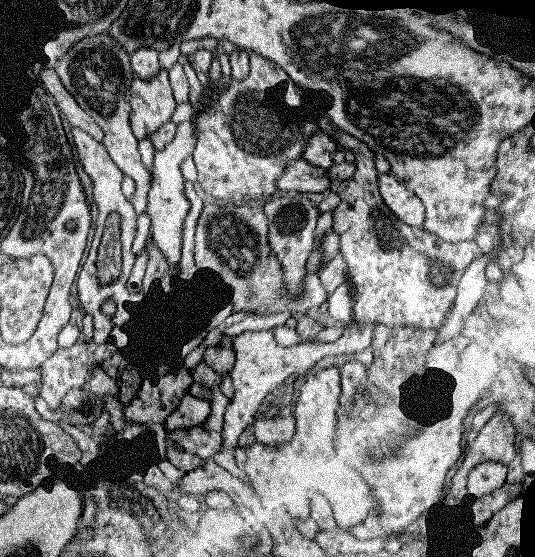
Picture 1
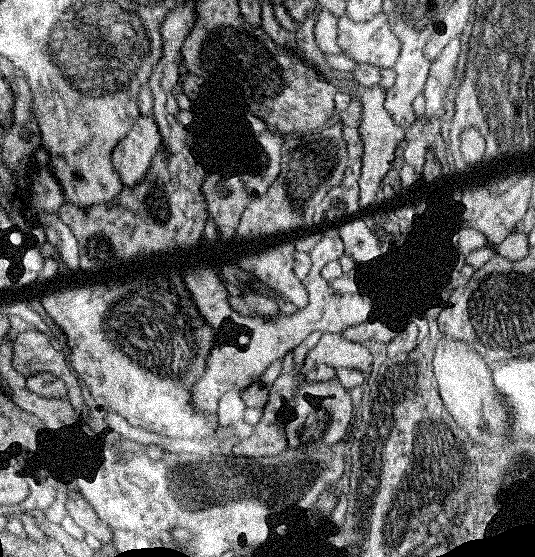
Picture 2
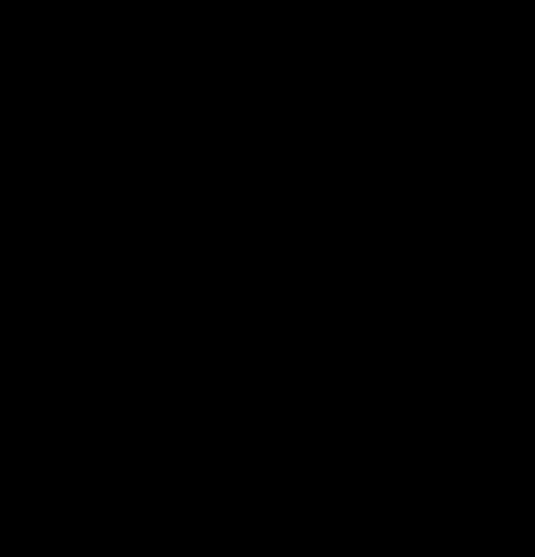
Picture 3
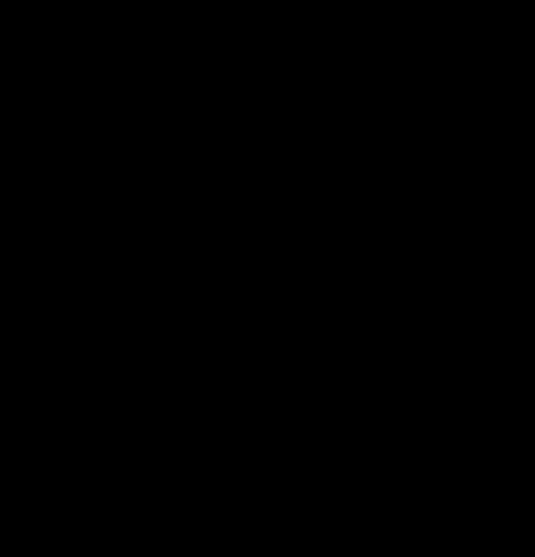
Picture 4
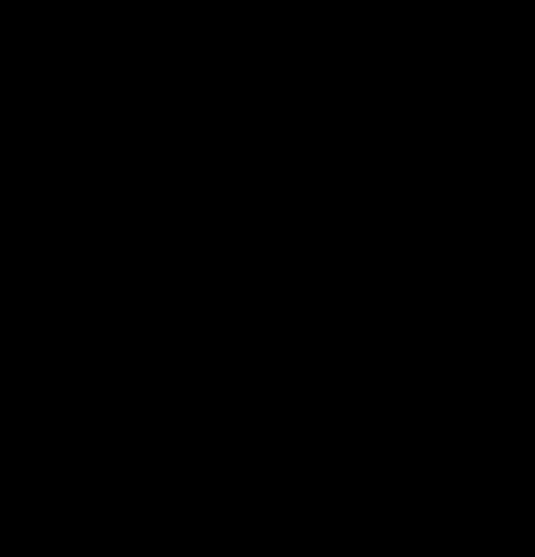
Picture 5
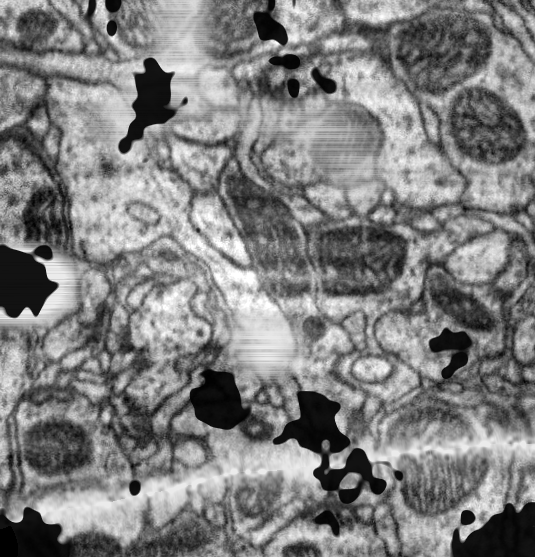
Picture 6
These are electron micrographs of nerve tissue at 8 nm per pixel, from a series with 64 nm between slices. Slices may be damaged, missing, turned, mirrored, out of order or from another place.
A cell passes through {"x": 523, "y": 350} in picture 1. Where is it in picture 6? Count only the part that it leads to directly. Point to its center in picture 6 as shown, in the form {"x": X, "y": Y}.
{"x": 527, "y": 331}

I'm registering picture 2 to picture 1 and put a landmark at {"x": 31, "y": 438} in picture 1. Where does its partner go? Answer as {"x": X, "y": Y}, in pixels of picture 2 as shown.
{"x": 478, "y": 303}

